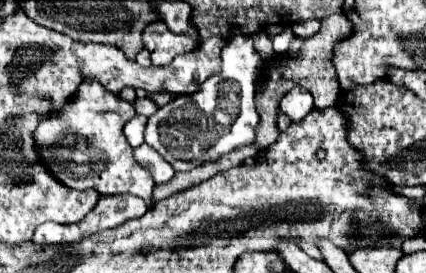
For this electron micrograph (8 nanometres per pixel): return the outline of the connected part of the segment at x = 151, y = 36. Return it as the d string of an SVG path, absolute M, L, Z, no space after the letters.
M162 21L150 23L144 33L144 49L152 55L152 65L168 65L176 55L190 53L196 49L196 41L184 35L172 33L168 27L164 27Z

